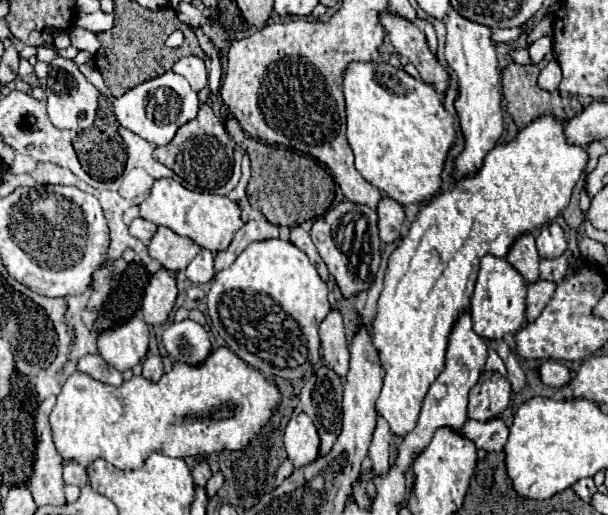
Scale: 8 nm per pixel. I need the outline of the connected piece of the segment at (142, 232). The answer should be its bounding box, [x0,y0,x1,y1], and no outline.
[129,218,157,244]

